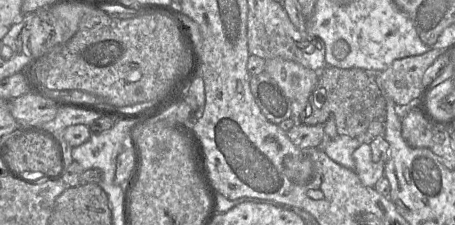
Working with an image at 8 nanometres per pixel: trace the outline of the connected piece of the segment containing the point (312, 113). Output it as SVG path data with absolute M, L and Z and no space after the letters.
M326 66L319 72L318 82L302 108L301 122L317 125L334 118L339 135L362 138L372 122L385 122L386 119L386 100L376 74L359 68Z

